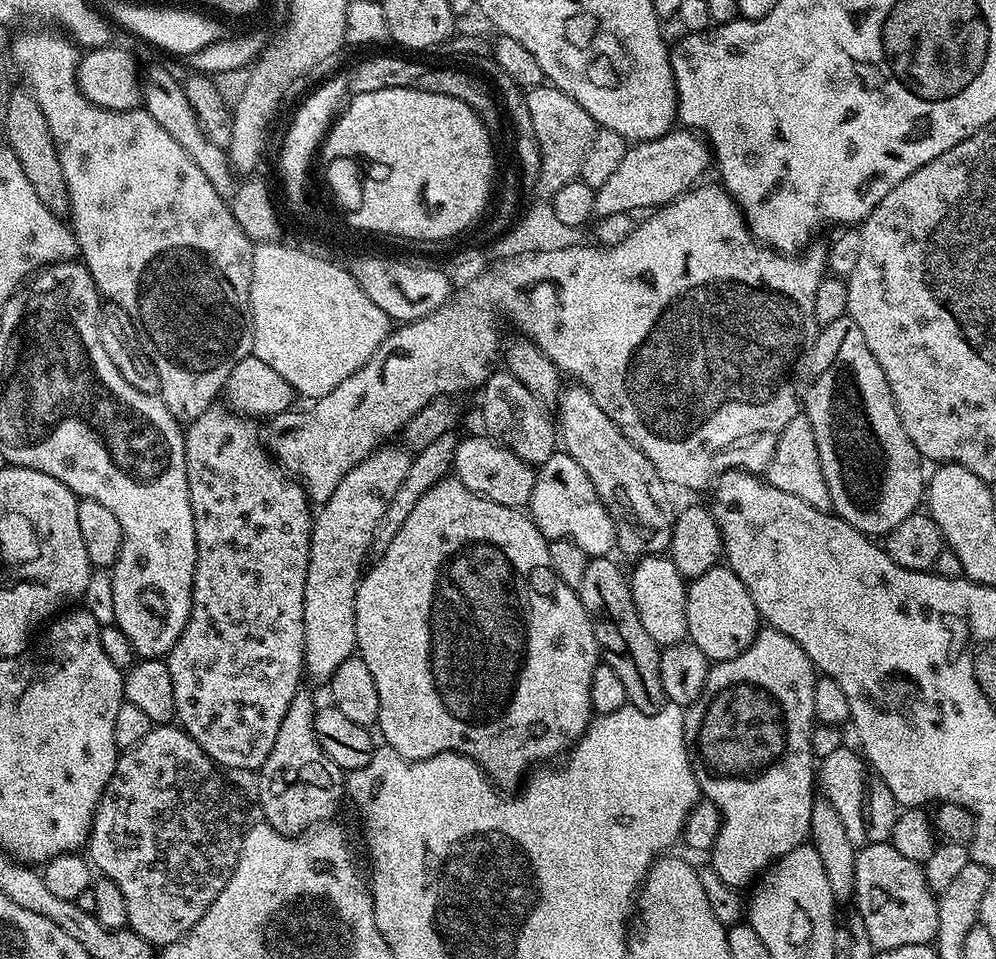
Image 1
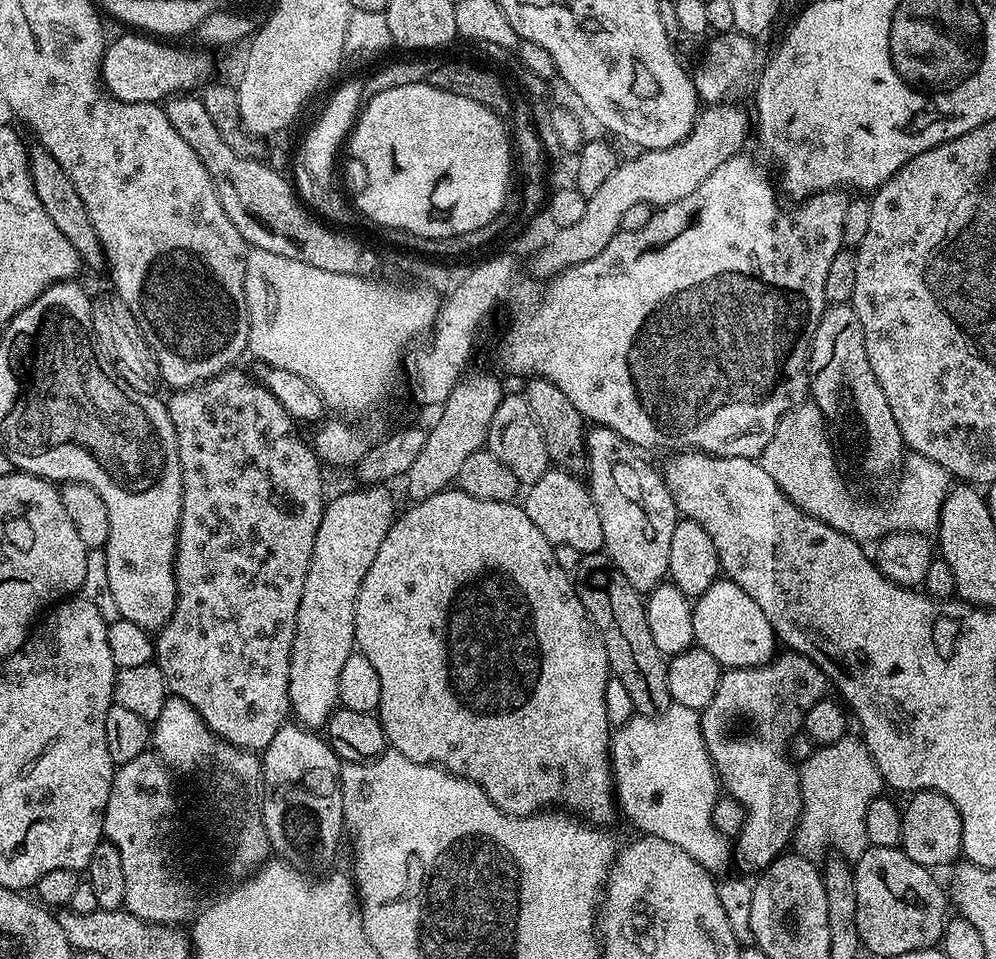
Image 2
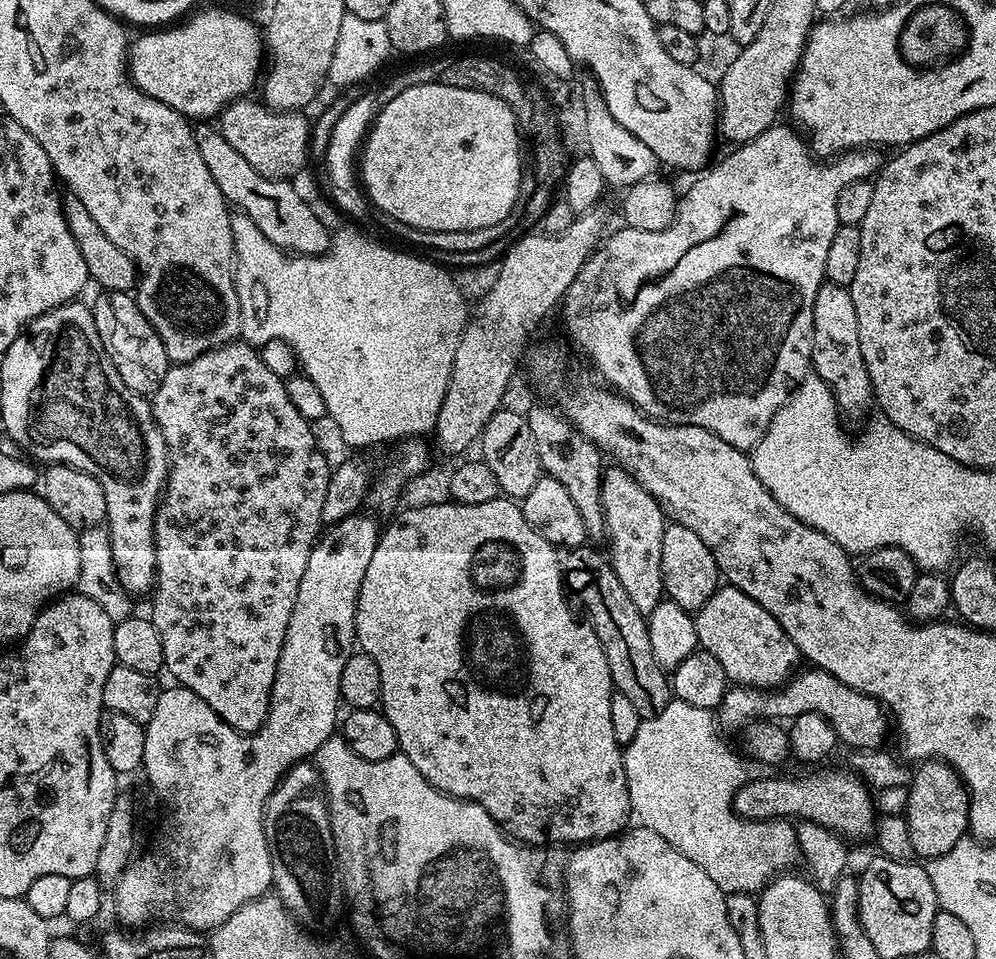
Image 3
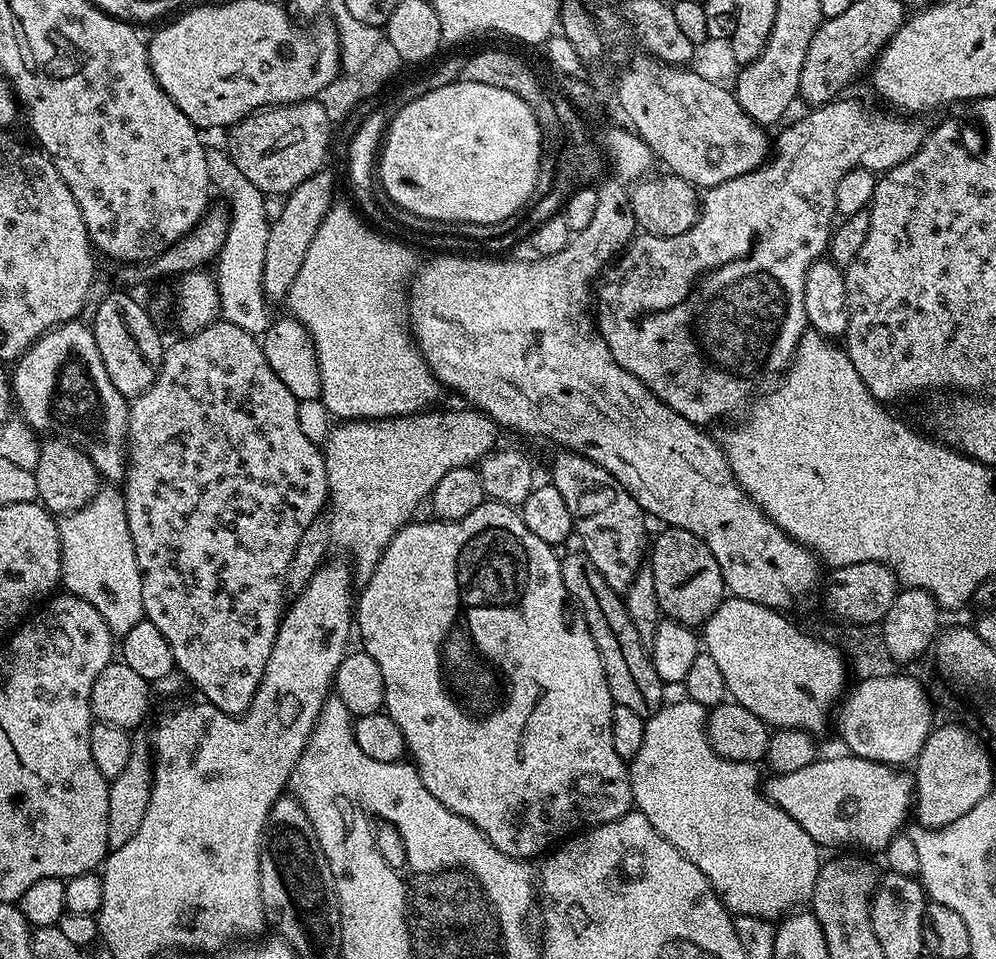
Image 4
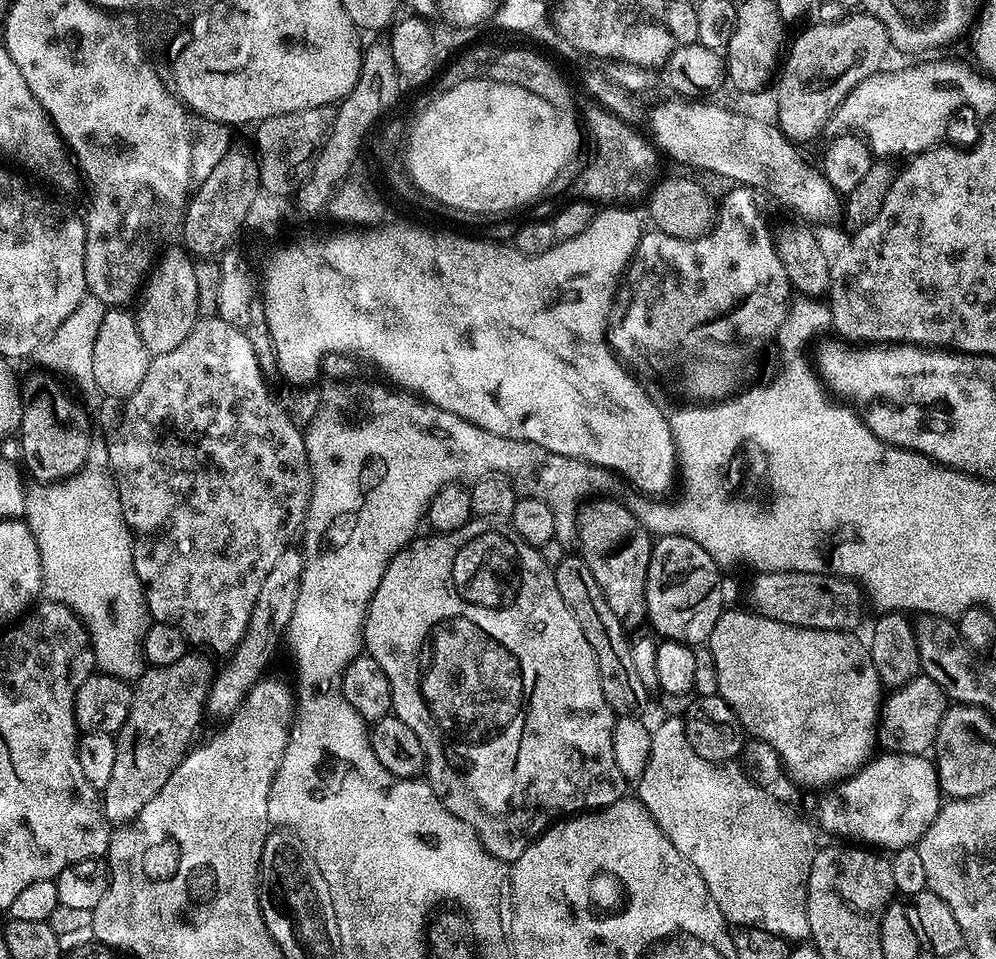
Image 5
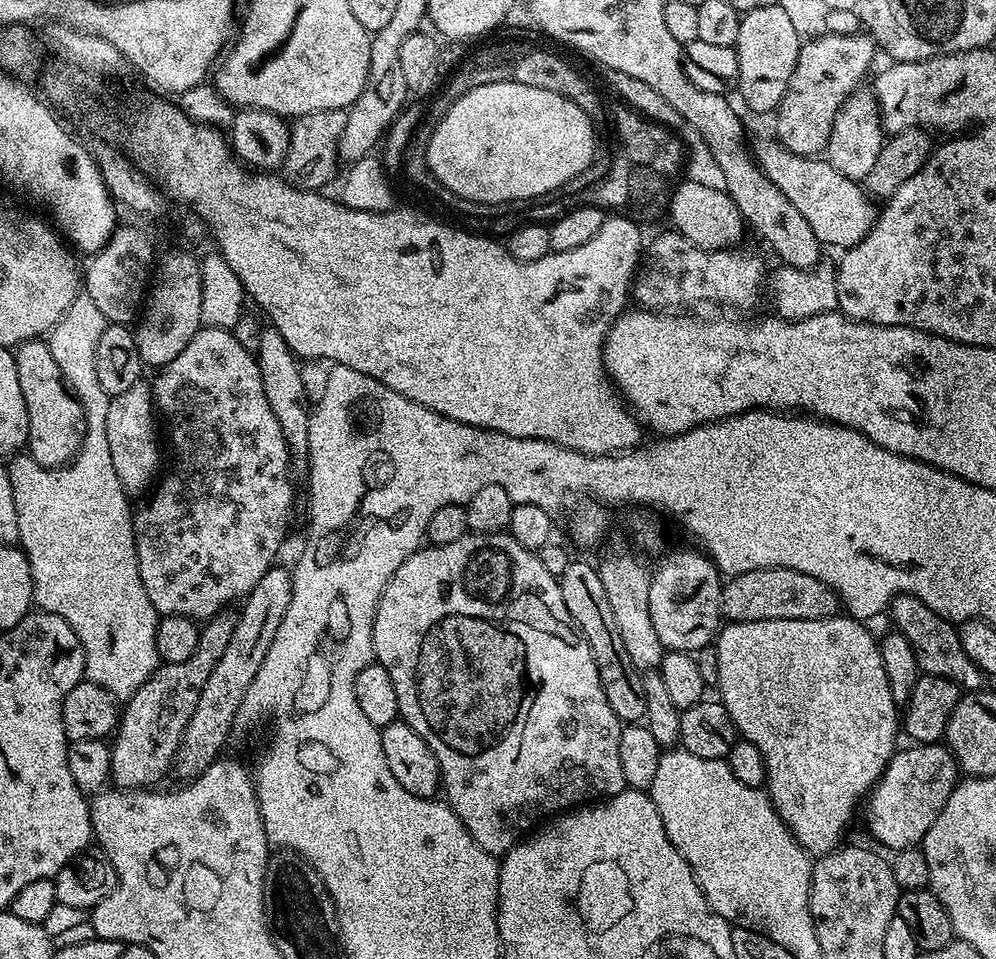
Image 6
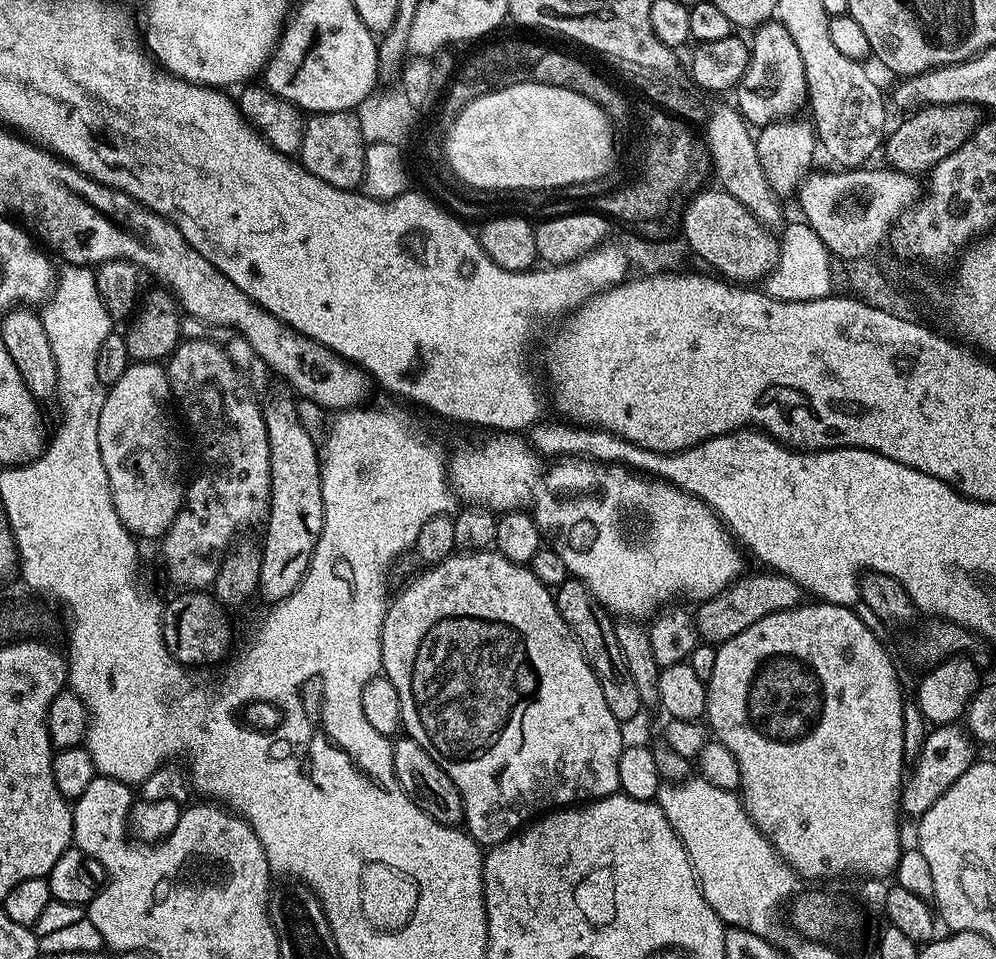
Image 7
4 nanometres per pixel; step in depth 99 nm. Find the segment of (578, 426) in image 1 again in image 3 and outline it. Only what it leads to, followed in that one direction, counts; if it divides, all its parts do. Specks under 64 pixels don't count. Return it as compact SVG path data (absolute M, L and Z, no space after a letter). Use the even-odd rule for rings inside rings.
M608 466L602 482L602 506L606 540L612 543L610 559L622 590L634 607L647 618L654 606L665 599L662 582L662 538L666 527L666 513L648 491L626 469Z

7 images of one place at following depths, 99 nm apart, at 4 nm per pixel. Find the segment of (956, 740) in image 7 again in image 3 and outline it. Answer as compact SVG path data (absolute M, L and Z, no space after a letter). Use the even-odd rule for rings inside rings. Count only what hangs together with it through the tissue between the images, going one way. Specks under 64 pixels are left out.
M828 770L804 779L796 776L793 780L788 776L764 776L761 780L749 778L734 794L732 808L743 820L778 820L798 816L846 840L869 837L875 831L876 821L871 791L857 773L844 770Z

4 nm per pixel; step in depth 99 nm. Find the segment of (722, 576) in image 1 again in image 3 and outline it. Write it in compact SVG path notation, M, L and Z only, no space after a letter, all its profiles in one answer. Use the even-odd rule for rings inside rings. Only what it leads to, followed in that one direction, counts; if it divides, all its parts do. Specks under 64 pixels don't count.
M731 586L717 588L694 619L699 647L722 662L722 670L726 670L733 685L775 690L793 675L792 667L798 661L794 642L790 642L786 630L778 626L776 619L766 614L754 598L742 594L742 590Z

